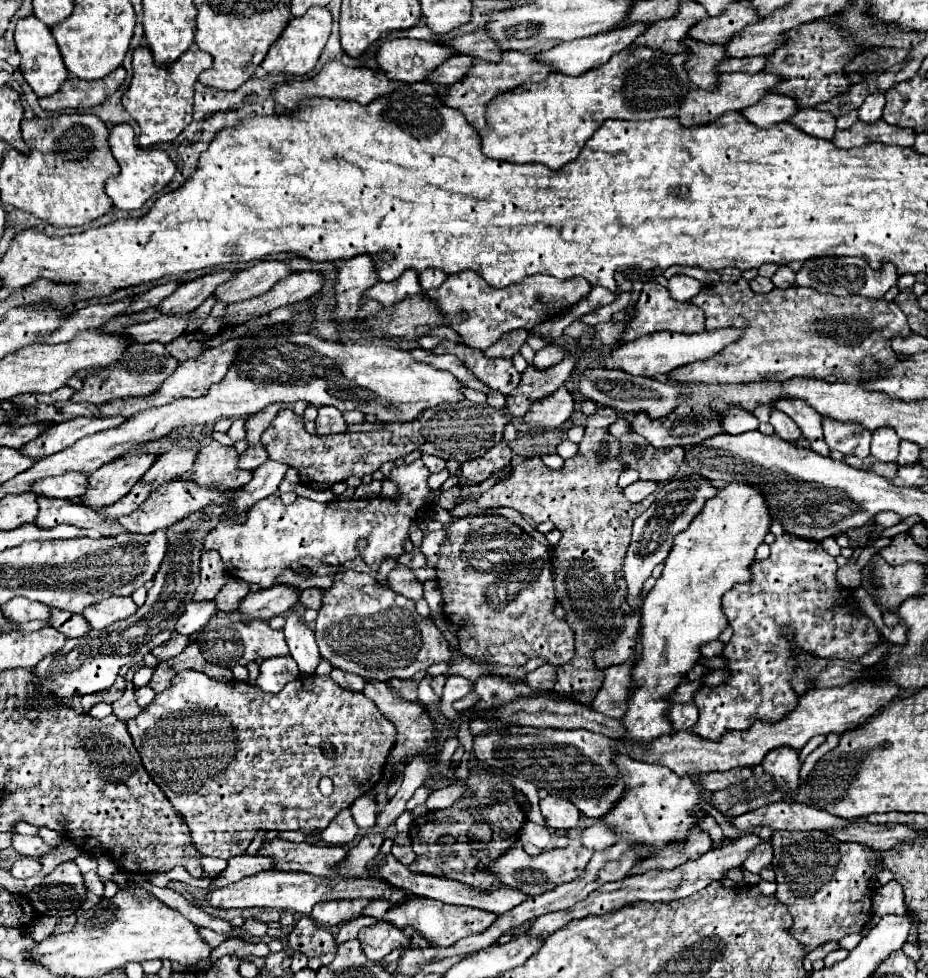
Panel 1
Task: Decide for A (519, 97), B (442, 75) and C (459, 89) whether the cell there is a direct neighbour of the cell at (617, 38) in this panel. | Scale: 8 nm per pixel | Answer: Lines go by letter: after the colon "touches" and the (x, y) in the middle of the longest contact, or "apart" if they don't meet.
A: touches (593, 67)
B: apart
C: touches (545, 62)

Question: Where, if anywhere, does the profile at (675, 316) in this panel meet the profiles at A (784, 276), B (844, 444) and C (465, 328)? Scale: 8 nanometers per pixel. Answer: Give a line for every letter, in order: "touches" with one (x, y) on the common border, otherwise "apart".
A: apart
B: apart
C: apart

